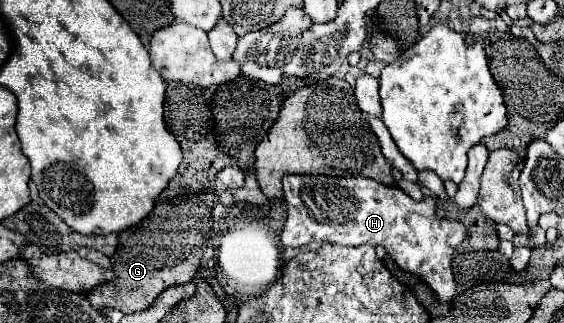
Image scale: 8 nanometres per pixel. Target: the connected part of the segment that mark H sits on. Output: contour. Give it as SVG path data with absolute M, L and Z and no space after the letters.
M284 176L284 198L288 204L288 220L282 230L282 244L296 248L310 242L330 242L340 246L360 246L360 244L372 244L372 246L384 246L384 250L396 260L396 264L420 276L426 286L434 292L436 300L440 304L448 302L456 294L456 282L452 274L452 254L462 244L462 240L468 236L468 228L462 222L448 220L436 216L436 200L432 196L426 196L422 200L410 198L402 188L398 186L386 186L372 178L336 178L336 176Z

